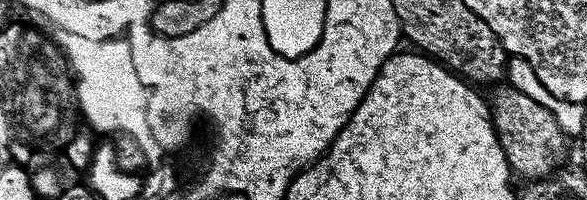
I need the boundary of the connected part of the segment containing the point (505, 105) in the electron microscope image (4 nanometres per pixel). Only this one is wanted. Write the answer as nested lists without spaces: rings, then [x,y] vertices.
[[[510,83],[496,84],[494,89],[495,94],[489,97],[491,123],[505,151],[505,159],[511,164],[512,174],[520,173],[528,182],[550,178],[564,164],[568,134],[537,99],[529,99],[529,95],[517,91]]]

